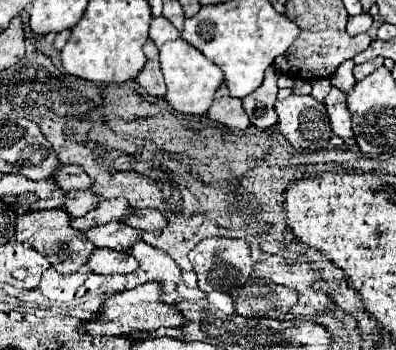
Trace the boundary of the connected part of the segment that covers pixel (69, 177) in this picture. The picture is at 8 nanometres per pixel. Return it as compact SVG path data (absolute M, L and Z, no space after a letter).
M66 166L66 168L60 168L56 174L54 174L54 182L58 188L62 188L64 192L70 192L70 190L88 190L92 186L90 178L86 176L86 172L82 172L80 168L74 168L74 166Z

